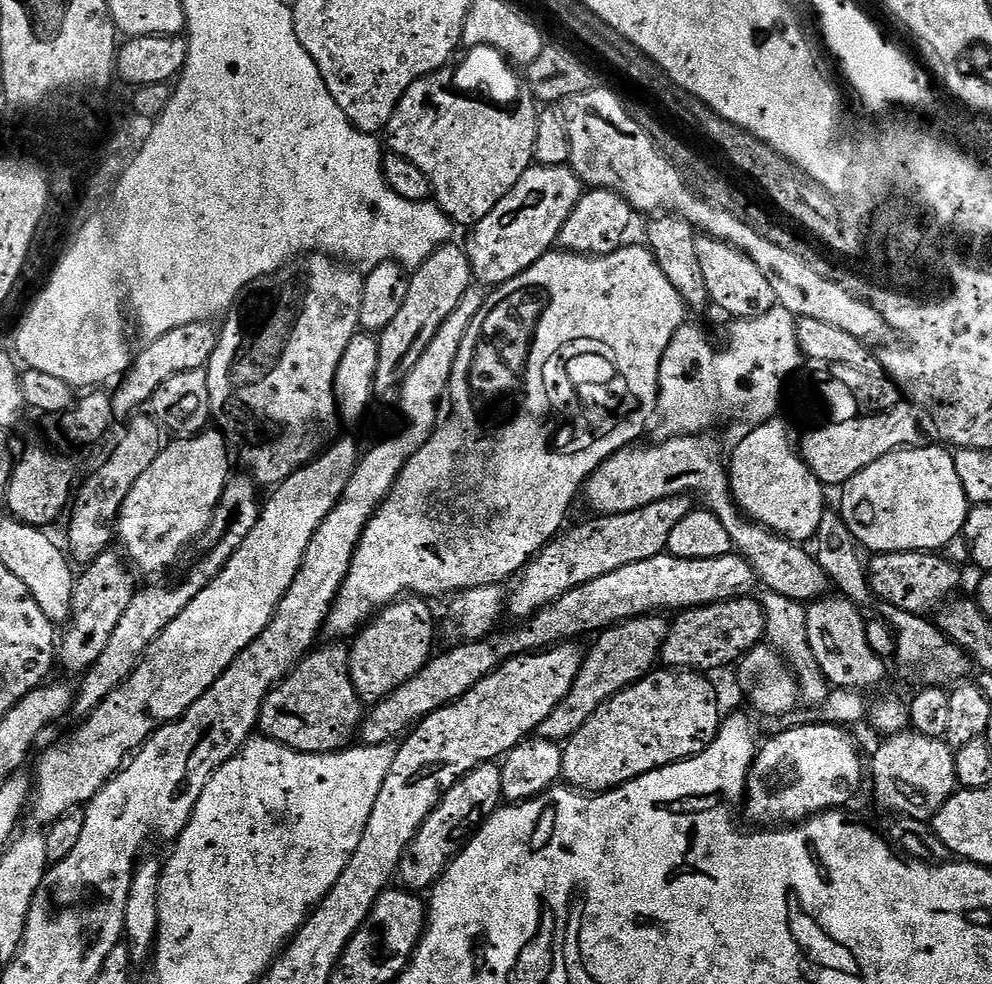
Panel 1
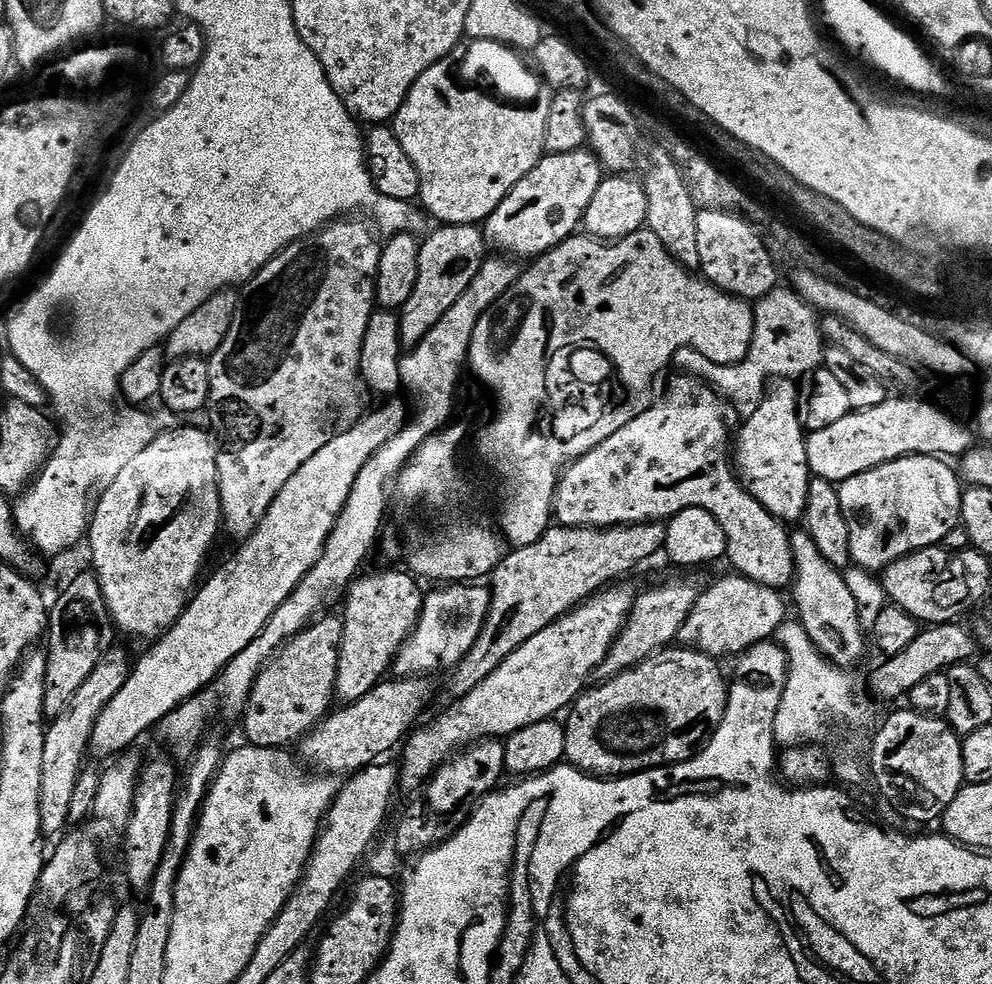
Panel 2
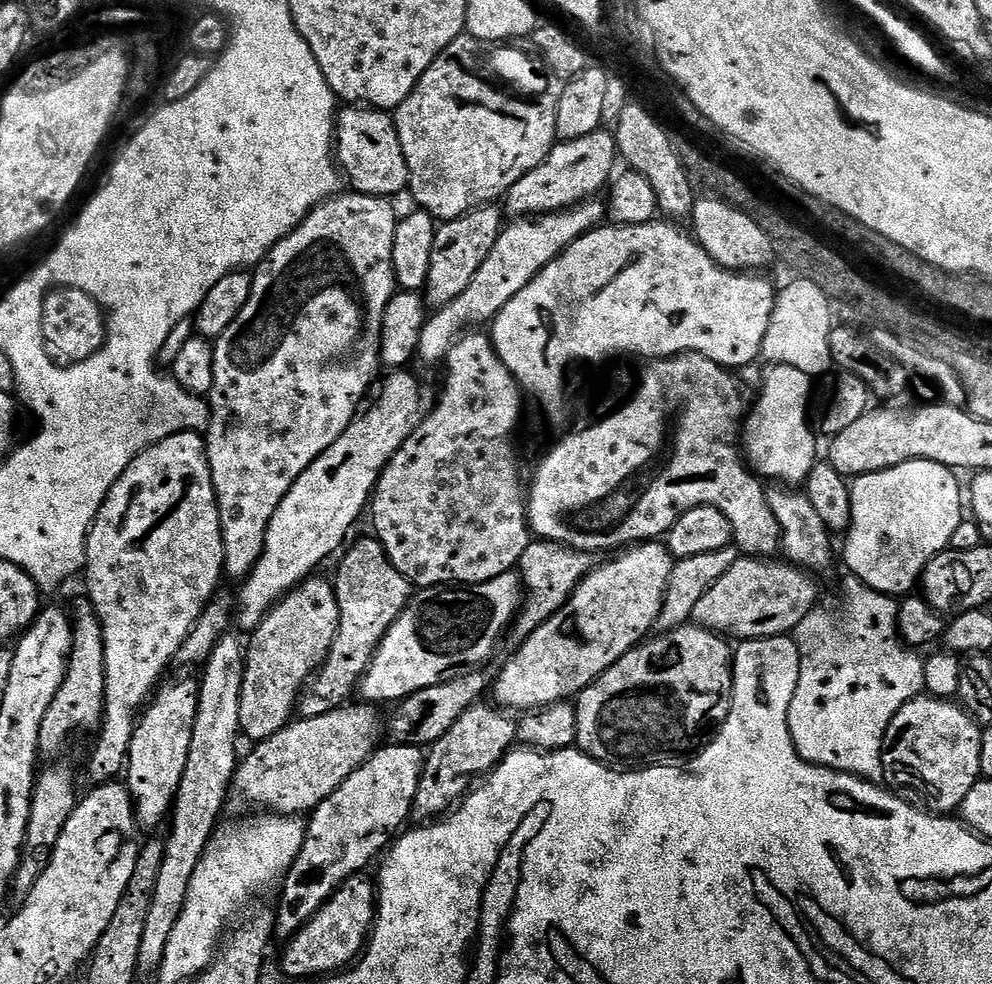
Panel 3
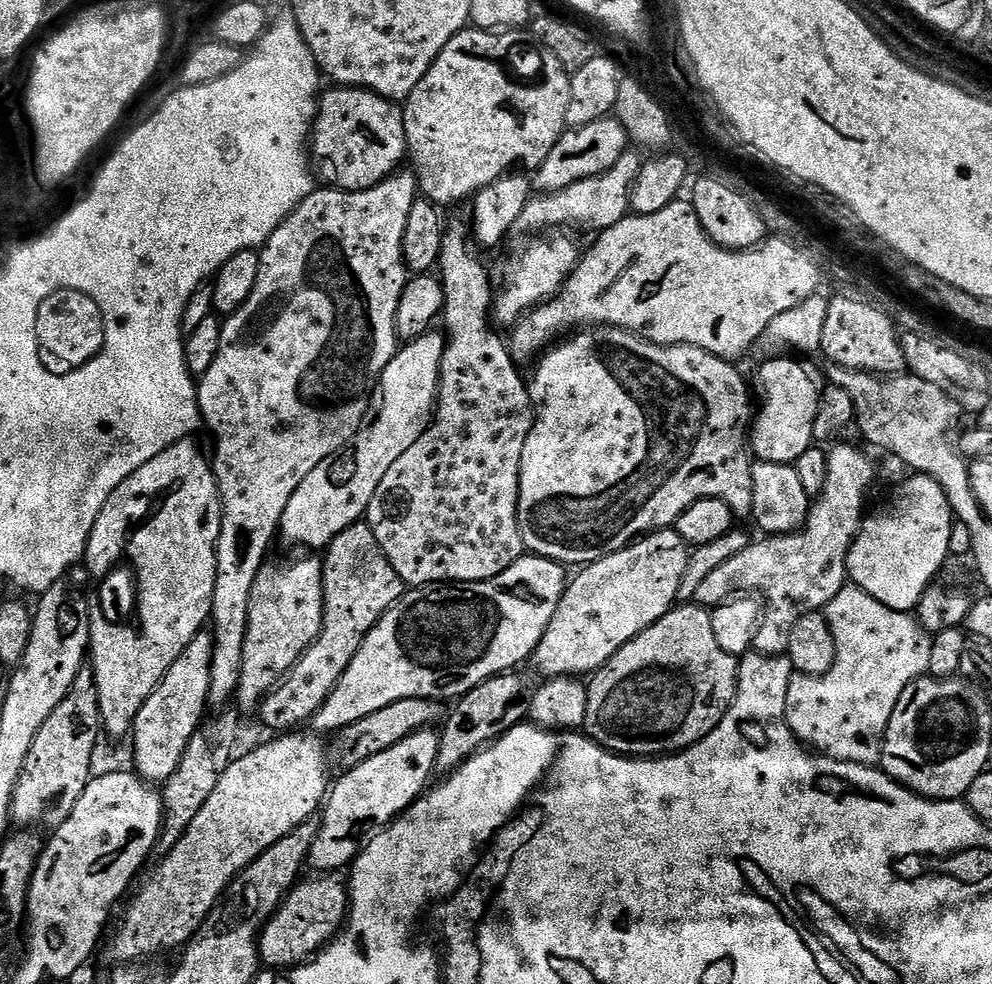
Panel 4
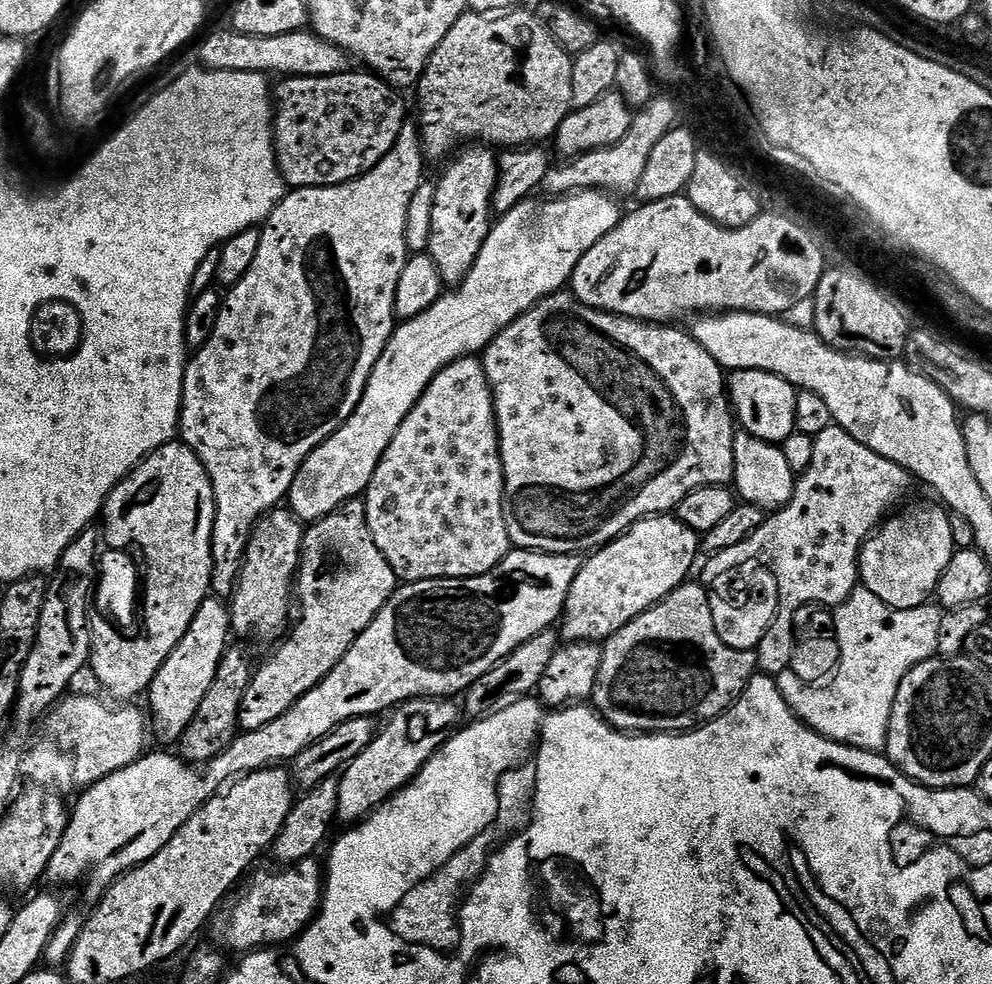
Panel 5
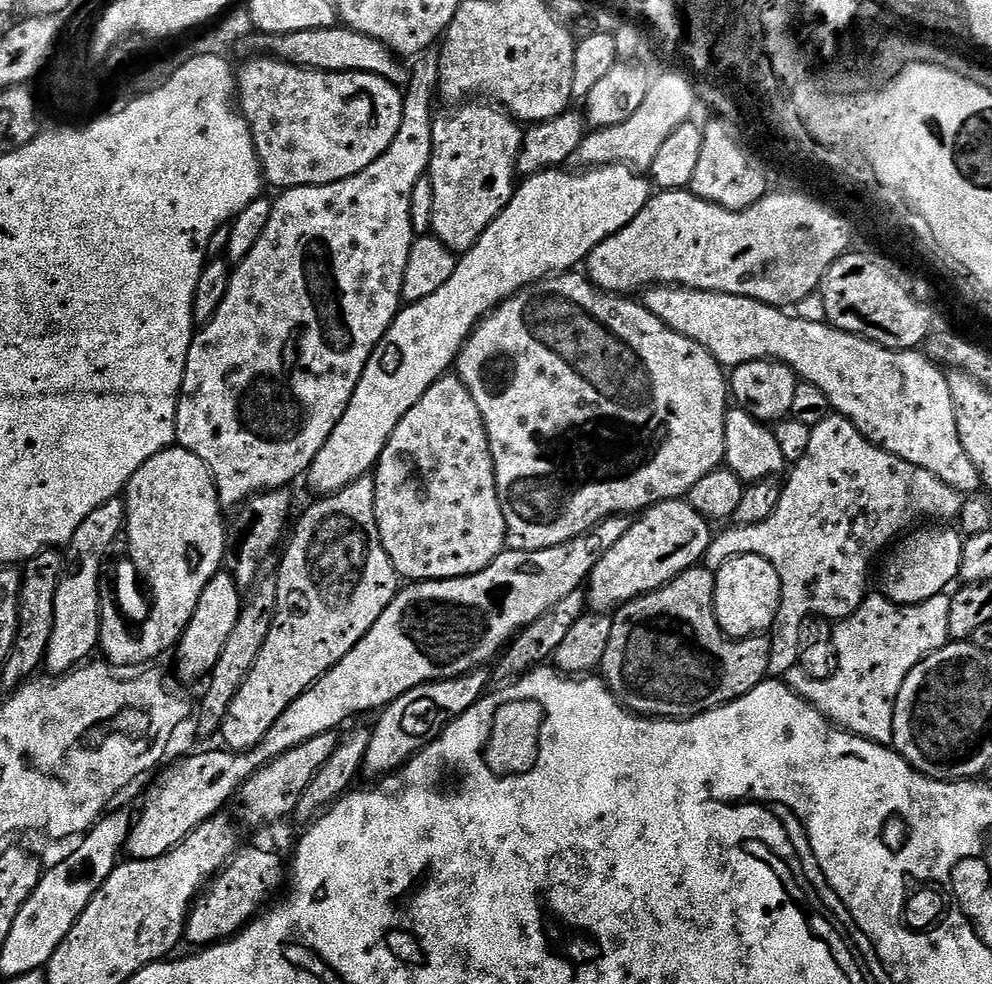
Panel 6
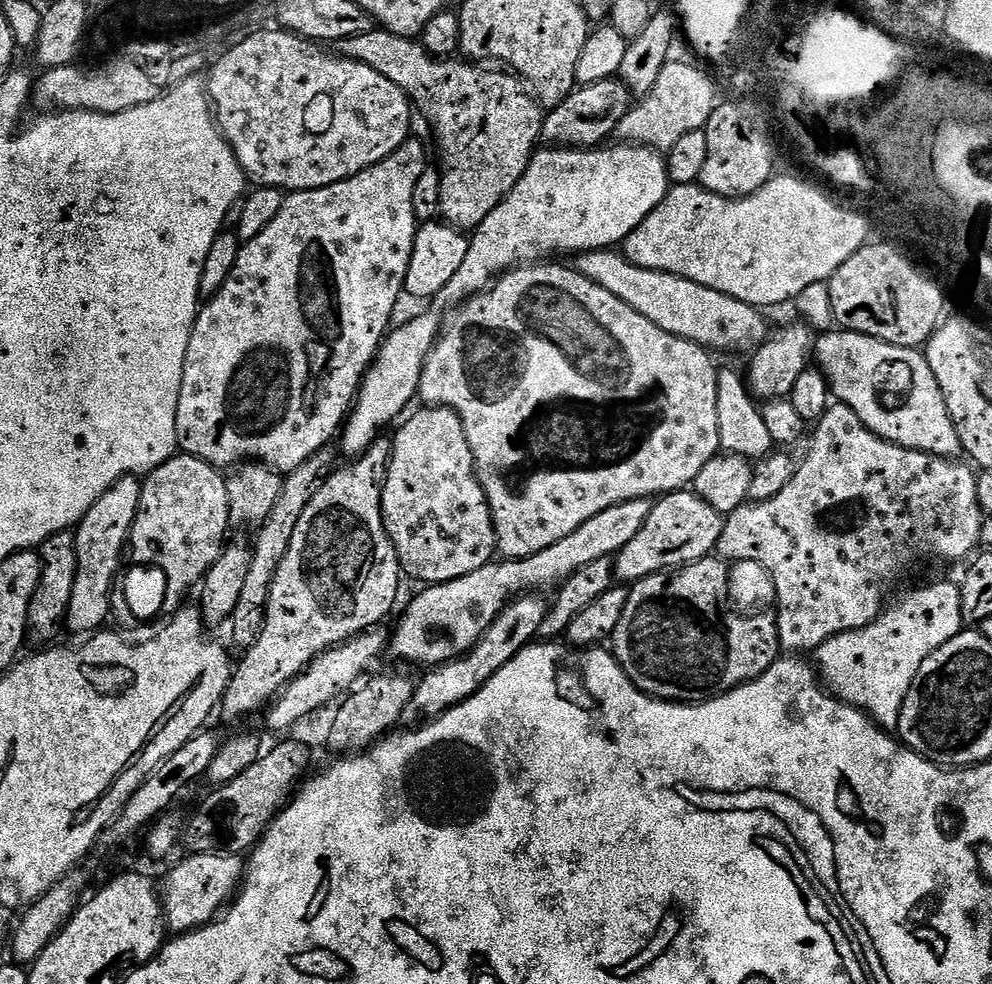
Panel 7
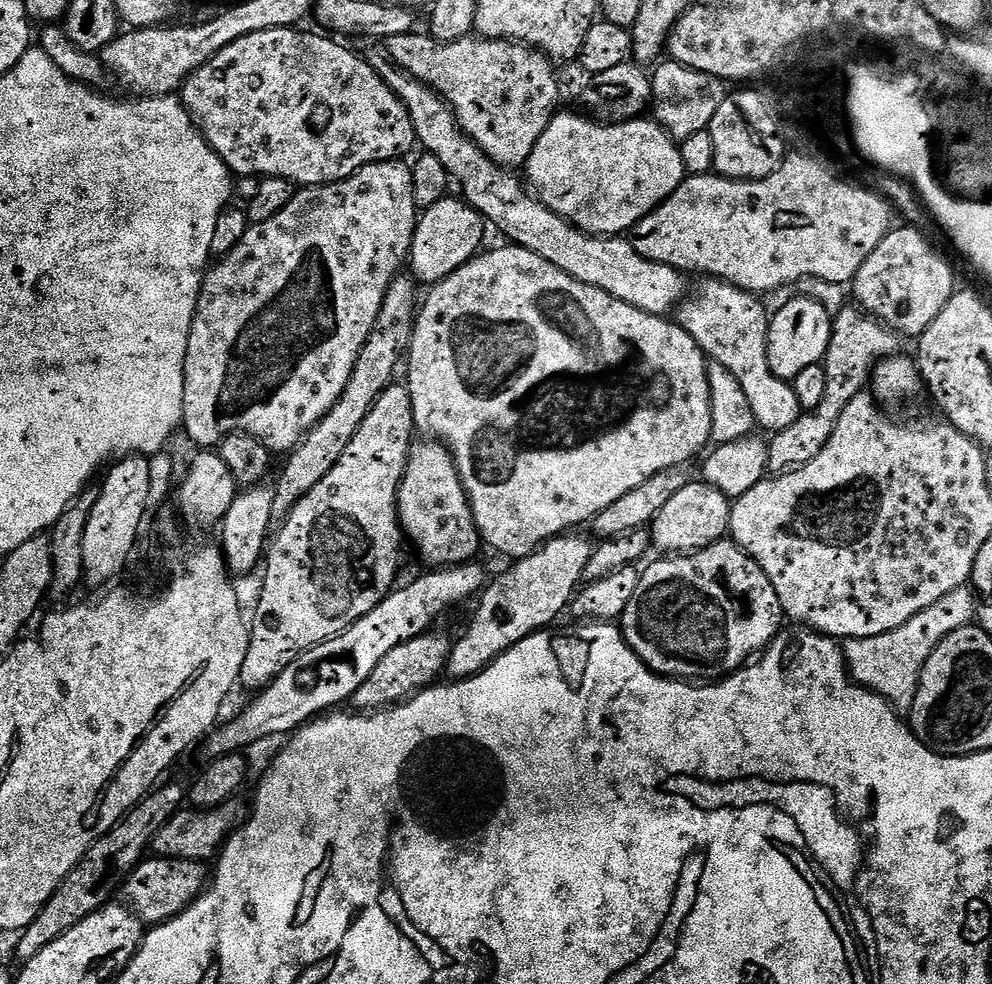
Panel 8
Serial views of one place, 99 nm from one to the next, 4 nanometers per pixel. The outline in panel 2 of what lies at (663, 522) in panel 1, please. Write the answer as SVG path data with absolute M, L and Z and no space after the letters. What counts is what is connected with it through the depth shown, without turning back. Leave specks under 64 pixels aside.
M653 522L650 524L623 524L622 526L614 526L613 528L565 528L563 526L549 527L546 534L542 534L542 538L538 538L538 542L534 542L525 548L517 548L509 551L501 564L496 567L495 572L490 577L490 591L492 593L492 606L488 620L484 623L482 634L478 638L478 642L474 642L474 646L470 650L470 654L466 654L466 658L462 658L462 662L451 669L450 676L452 678L448 682L448 692L453 701L460 700L466 694L470 694L470 690L474 690L474 686L479 686L481 682L486 682L486 678L490 674L494 674L494 670L498 670L498 666L502 666L502 662L506 662L506 658L510 658L510 654L514 654L514 650L518 650L518 646L522 646L526 642L530 642L530 638L534 638L534 634L538 634L542 630L546 630L546 626L550 626L555 620L560 620L567 612L573 611L580 607L585 600L595 596L597 592L607 589L609 586L615 585L617 582L623 581L635 570L639 564L647 562L651 556L660 556L664 543L666 542L666 527L663 523Z

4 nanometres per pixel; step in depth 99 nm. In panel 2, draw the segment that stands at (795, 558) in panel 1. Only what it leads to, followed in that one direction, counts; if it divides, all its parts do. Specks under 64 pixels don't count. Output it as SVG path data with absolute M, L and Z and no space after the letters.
M676 374L676 377L669 382L668 389L664 392L664 397L657 404L649 403L638 414L638 418L626 422L626 426L622 426L622 430L618 430L618 434L610 434L610 438L606 438L606 442L602 442L602 446L594 446L594 450L590 450L585 456L575 460L564 471L563 476L560 478L560 485L556 487L555 519L565 528L613 528L614 526L622 526L623 524L667 522L682 510L701 508L710 514L714 514L714 518L718 518L722 530L726 530L726 538L728 539L728 555L726 560L727 563L732 563L731 571L733 573L750 578L762 586L770 586L777 590L791 589L796 578L796 559L792 553L789 529L784 529L787 528L785 521L779 520L774 514L770 514L770 510L766 510L766 506L762 506L762 502L758 502L758 498L754 498L749 494L743 484L740 483L734 471L733 461L730 459L730 436L728 440L728 428L724 425L723 420L724 408L720 405L721 397L718 395L718 392L718 397L716 397L716 392L717 389L715 387L709 386L698 376Z

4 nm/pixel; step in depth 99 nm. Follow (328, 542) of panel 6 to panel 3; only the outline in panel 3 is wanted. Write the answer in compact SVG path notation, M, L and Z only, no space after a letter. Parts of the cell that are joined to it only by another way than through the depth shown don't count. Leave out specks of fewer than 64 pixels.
M360 540L350 548L339 557L340 569L334 575L340 611L338 634L334 638L334 646L330 646L330 654L324 659L324 665L300 691L296 712L302 720L330 714L345 707L353 699L351 696L357 695L360 681L364 679L382 638L404 613L414 595L414 585L394 570L379 540Z

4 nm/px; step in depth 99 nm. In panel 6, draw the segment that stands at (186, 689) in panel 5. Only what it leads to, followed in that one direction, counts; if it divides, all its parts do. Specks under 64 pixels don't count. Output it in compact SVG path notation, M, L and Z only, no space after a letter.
M221 570L206 582L202 590L202 598L198 598L198 606L194 609L194 618L190 618L190 626L182 634L178 647L175 649L176 668L184 680L200 680L212 673L218 658L222 658L222 649L238 623L238 614L242 603L242 589L236 583L231 571Z

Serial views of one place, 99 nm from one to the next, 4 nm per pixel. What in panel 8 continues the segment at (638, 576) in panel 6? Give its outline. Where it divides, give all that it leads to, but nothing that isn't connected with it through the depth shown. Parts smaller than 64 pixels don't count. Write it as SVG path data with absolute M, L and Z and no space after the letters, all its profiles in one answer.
M689 482L652 519L650 531L655 551L660 554L687 554L710 546L716 540L723 540L729 535L731 513L732 504L726 494L703 482Z

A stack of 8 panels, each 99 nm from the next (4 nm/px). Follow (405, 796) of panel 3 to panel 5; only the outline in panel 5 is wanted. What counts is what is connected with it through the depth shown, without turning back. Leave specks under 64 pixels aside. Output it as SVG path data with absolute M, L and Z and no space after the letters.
M421 696L399 705L387 717L388 725L379 729L370 746L343 769L339 777L341 793L346 794L347 799L349 796L352 800L375 802L383 802L396 795L420 773L424 763L448 741L448 737L461 727L462 708L456 703L452 698Z

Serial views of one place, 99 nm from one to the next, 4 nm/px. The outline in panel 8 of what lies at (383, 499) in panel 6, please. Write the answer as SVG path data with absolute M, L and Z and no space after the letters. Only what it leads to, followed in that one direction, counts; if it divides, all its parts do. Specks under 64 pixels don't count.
M424 438L413 443L408 451L408 461L404 477L400 483L400 489L396 491L396 515L400 518L400 526L403 535L420 551L422 559L428 563L429 569L453 568L455 564L467 564L475 561L482 549L480 531L474 522L472 507L468 501L468 495L460 482L460 475L456 469L456 463L452 461L452 453L443 444Z

